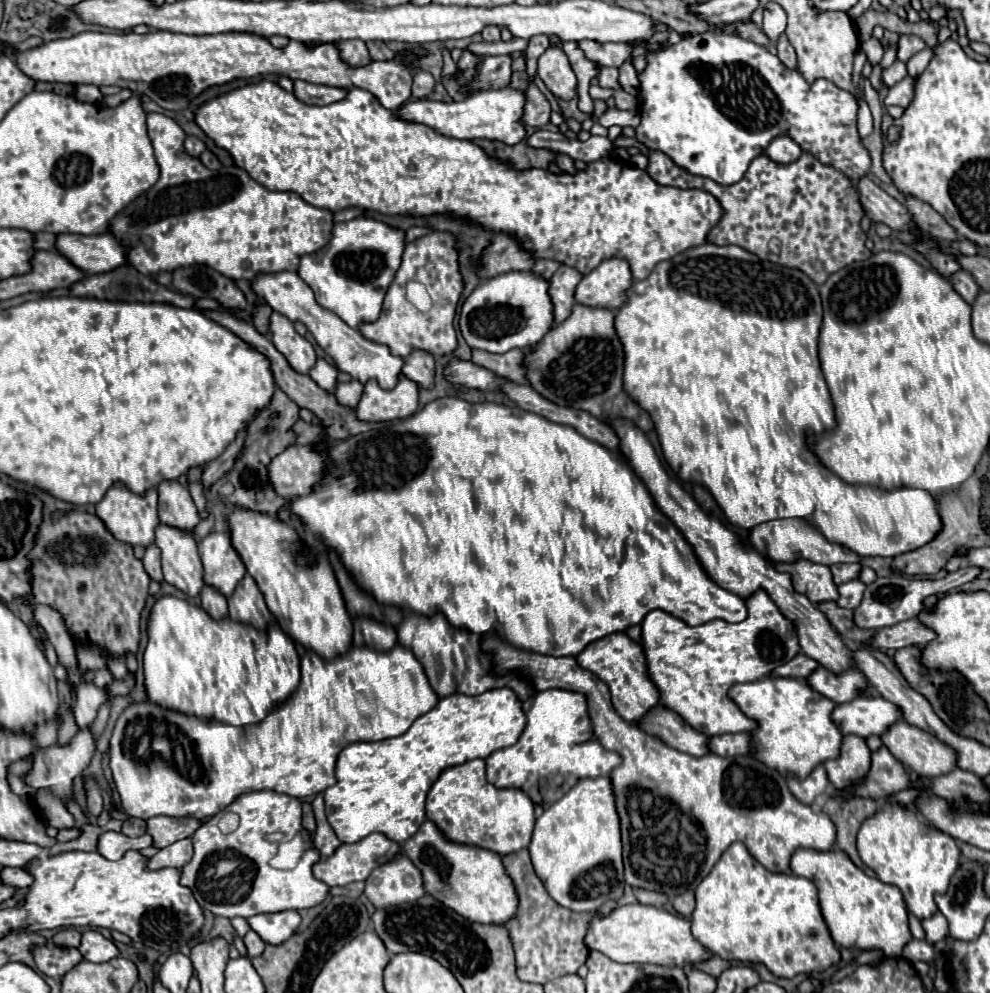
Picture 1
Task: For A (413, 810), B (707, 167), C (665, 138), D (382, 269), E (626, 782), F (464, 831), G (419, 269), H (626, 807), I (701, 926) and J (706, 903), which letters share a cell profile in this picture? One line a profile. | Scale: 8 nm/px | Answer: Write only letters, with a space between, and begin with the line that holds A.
A
B C
D
E H
F
G
I J

